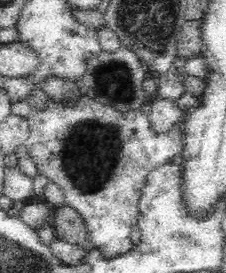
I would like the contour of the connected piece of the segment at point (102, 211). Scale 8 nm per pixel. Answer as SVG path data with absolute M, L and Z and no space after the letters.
M83 94L79 95L73 103L65 103L65 101L61 101L61 99L46 96L43 109L31 108L28 114L27 119L30 125L30 134L25 140L23 147L27 149L29 157L33 159L41 176L43 176L48 183L57 185L63 190L65 204L77 209L79 214L85 218L87 229L89 230L88 237L93 242L93 245L99 248L103 256L114 256L123 250L128 250L133 245L133 241L129 238L129 235L131 235L131 225L138 221L138 209L136 205L142 187L146 185L149 172L155 169L157 165L171 161L175 155L179 155L179 153L183 154L185 143L187 143L187 132L185 132L185 129L187 129L187 125L189 125L189 119L191 119L191 113L193 113L194 109L194 107L185 107L181 112L178 122L172 123L171 127L168 127L166 130L159 131L151 124L150 113L144 112L142 109L122 112L110 105L102 104L99 100L95 100L95 98L89 95Z

